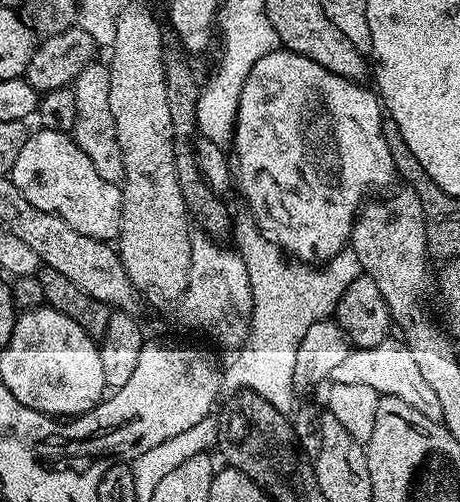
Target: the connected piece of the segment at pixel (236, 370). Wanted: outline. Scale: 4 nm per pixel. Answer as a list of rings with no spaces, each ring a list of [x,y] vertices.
[[[253,233],[240,235],[236,245],[237,253],[241,254],[248,268],[252,288],[250,332],[244,345],[235,353],[239,354],[226,370],[223,369],[222,386],[228,392],[254,391],[277,411],[289,415],[296,406],[292,372],[296,372],[296,351],[300,348],[300,340],[304,340],[312,324],[330,318],[337,311],[344,288],[362,273],[362,265],[356,260],[353,250],[347,248],[321,268],[311,268],[306,264],[289,266],[283,251],[269,237]]]

